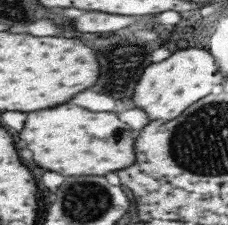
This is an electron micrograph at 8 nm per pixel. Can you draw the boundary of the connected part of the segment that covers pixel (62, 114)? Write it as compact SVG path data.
M64 103L54 109L46 111L32 111L26 119L26 125L20 133L20 139L26 141L28 149L34 153L34 161L40 167L48 167L50 171L56 171L60 175L108 175L118 169L126 169L134 163L134 135L132 129L118 119L116 113L94 113L88 109L82 109L72 103Z

